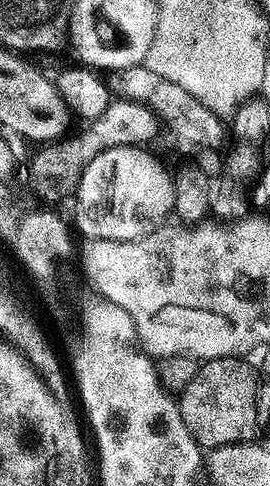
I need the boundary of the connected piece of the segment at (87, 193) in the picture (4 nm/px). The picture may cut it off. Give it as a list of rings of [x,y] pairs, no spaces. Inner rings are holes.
[[[141,146],[108,148],[84,168],[72,198],[74,222],[83,239],[131,242],[148,236],[171,217],[174,179],[165,164],[148,151]]]

